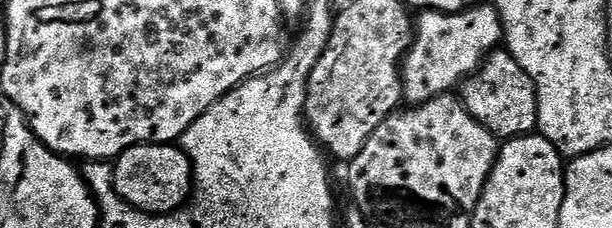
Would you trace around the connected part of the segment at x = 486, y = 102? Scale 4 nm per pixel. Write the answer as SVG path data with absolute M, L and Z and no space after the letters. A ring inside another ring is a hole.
M495 50L482 61L482 67L466 77L460 88L462 105L499 141L531 135L538 127L538 95L530 75L505 50Z

